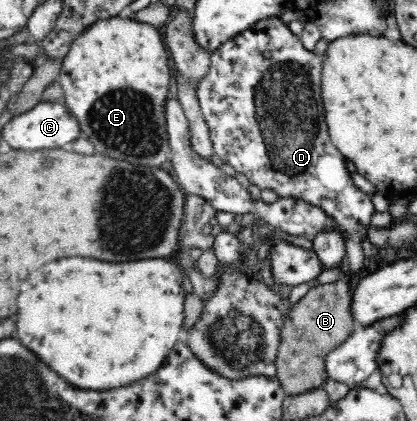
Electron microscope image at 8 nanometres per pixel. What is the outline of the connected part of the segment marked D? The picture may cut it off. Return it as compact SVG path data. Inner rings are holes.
M279 17L268 18L213 50L209 72L196 86L196 95L211 131L214 153L237 172L243 172L259 188L270 188L279 196L302 198L333 218L346 243L344 269L349 277L353 277L363 274L363 262L367 258L362 243L376 211L369 194L351 181L346 158L329 140L321 98L321 60L322 57L305 49L301 39Z

